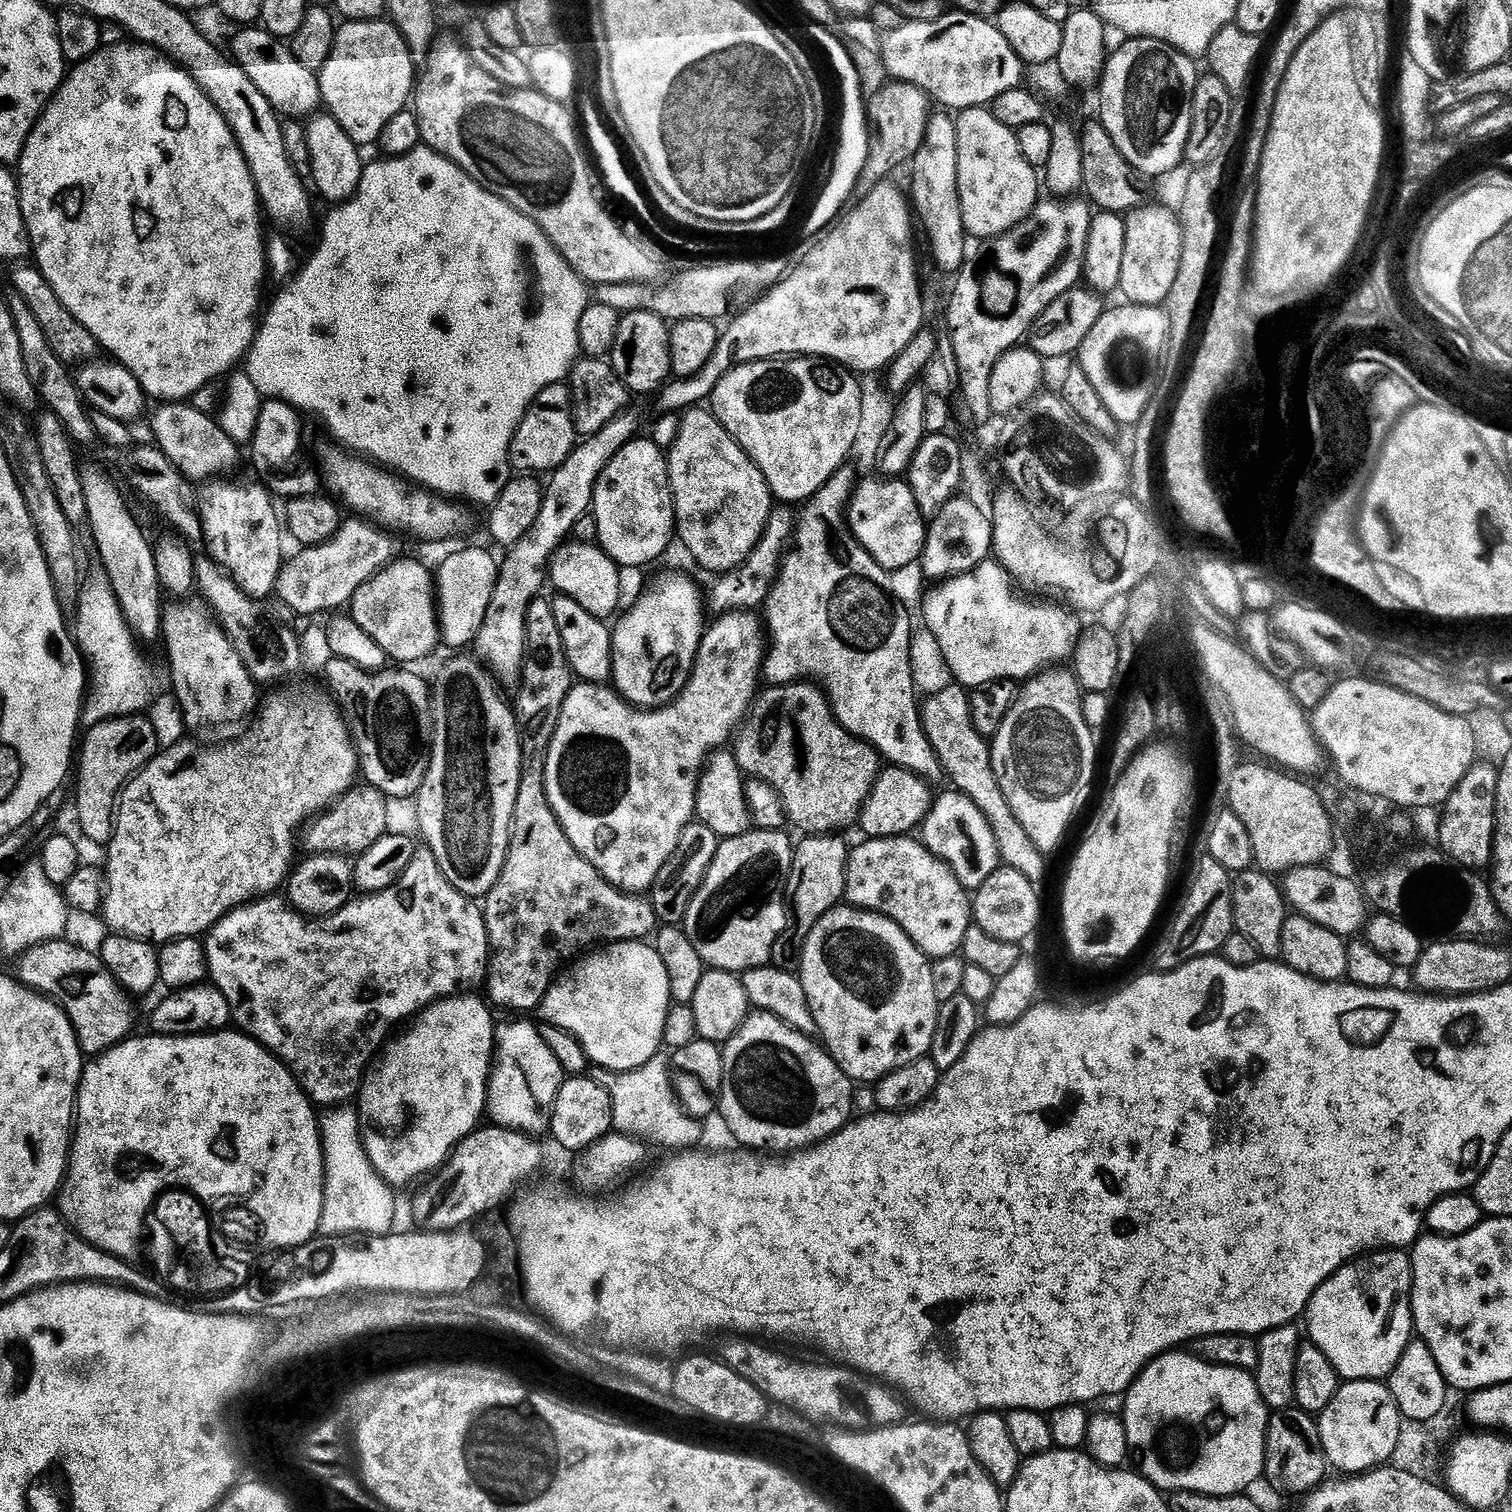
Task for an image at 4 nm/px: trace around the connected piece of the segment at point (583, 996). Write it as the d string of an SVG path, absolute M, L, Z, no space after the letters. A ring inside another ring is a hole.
M638 940L612 942L589 951L585 956L588 956L585 960L577 959L569 972L561 971L553 979L538 1009L539 1019L569 1032L578 1041L585 1057L589 1056L600 1068L609 1068L612 1074L641 1068L661 1051L666 1014L674 1003L670 978L666 966L662 966L662 958L658 958L651 943Z

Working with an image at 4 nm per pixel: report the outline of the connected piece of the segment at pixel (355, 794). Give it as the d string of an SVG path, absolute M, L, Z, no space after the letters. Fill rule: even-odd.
M371 786L353 787L352 791L340 797L335 804L319 813L303 829L304 852L308 854L359 854L364 852L379 836L389 831L389 801Z

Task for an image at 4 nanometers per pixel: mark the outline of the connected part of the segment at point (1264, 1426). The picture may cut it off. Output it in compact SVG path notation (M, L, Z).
M1173 1350L1147 1364L1123 1400L1122 1419L1131 1455L1140 1463L1140 1475L1160 1489L1161 1493L1239 1496L1246 1492L1250 1482L1263 1477L1264 1439L1268 1433L1270 1409L1251 1371L1208 1364L1195 1354L1188 1353L1187 1356L1184 1350Z

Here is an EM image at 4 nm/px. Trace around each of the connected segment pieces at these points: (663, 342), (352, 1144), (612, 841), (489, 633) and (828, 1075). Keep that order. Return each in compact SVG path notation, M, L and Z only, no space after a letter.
M625 312L610 353L610 363L629 393L659 393L672 376L670 366L670 324L657 314Z
M352 1106L325 1111L320 1120L320 1141L324 1144L324 1213L319 1235L324 1238L389 1235L397 1227L397 1193L374 1170L366 1154L360 1137L359 1111Z
M730 611L723 613L716 621L711 621L710 627L705 631L702 641L702 651L696 657L696 665L692 668L692 675L688 677L688 684L684 691L672 701L671 704L663 705L659 710L645 710L637 708L628 703L619 692L600 682L576 682L573 683L570 694L560 711L560 717L556 728L547 741L548 757L543 757L542 779L545 794L548 796L549 806L552 807L557 822L562 830L570 838L570 842L577 850L584 855L589 862L595 866L610 881L615 888L629 894L644 894L649 891L658 878L658 870L670 858L670 854L676 849L678 838L687 824L693 823L696 815L696 785L700 781L700 774L709 754L721 746L729 743L730 737L737 731L737 728L744 723L749 715L752 701L758 695L756 679L759 681L762 676L762 663L766 655L766 640L760 637L762 632L762 620L755 611Z
M628 408L614 417L602 430L577 443L567 456L566 462L553 471L550 478L552 480L543 493L543 504L533 526L518 542L509 547L509 553L505 560L501 561L486 618L483 619L474 638L474 650L488 664L503 687L517 687L523 677L523 665L527 655L525 614L534 599L539 597L543 584L546 584L553 552L565 543L581 517L589 513L597 478L617 456L618 450L641 433L641 424L641 414L634 408Z
M756 1010L723 1045L724 1073L718 1093L718 1112L724 1115L724 1124L740 1143L737 1145L748 1150L765 1148L763 1151L768 1154L791 1154L828 1140L849 1123L853 1115L853 1081L819 1043L811 1044L808 1040L811 1039L805 1033L791 1028L785 1020Z

